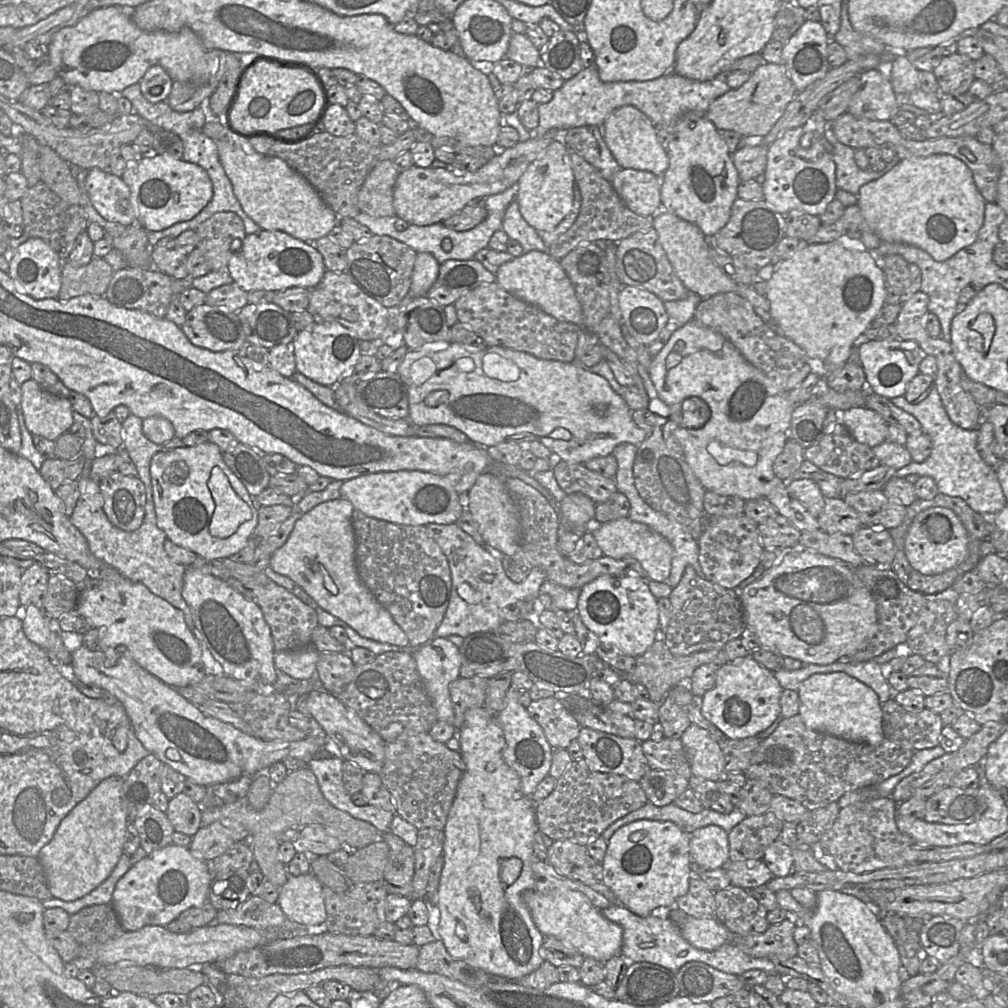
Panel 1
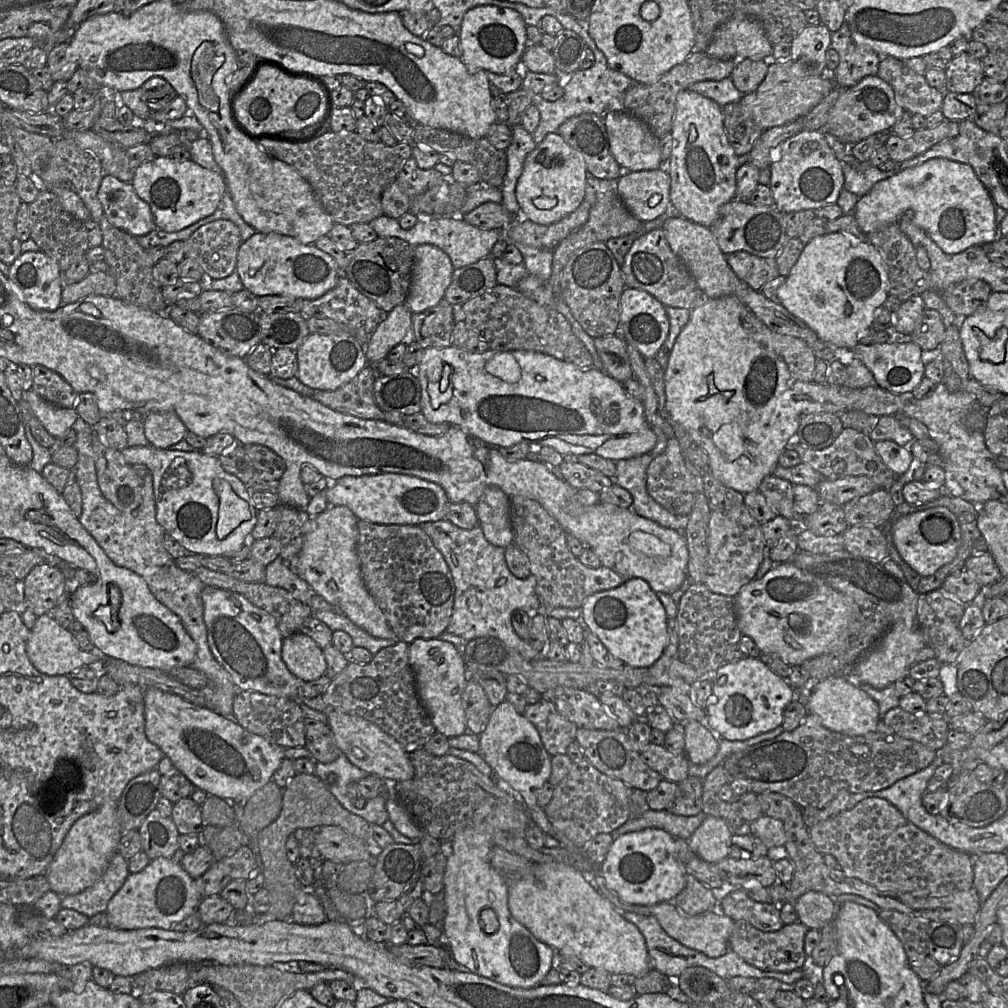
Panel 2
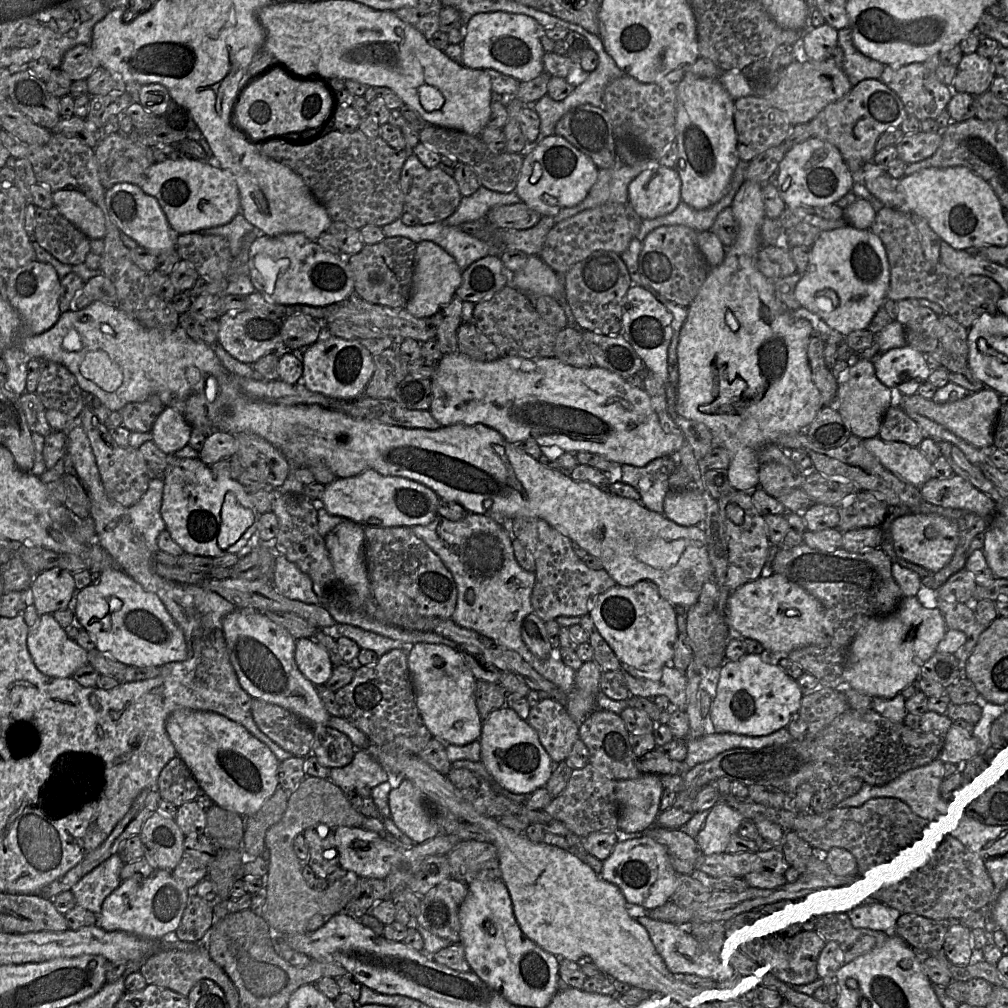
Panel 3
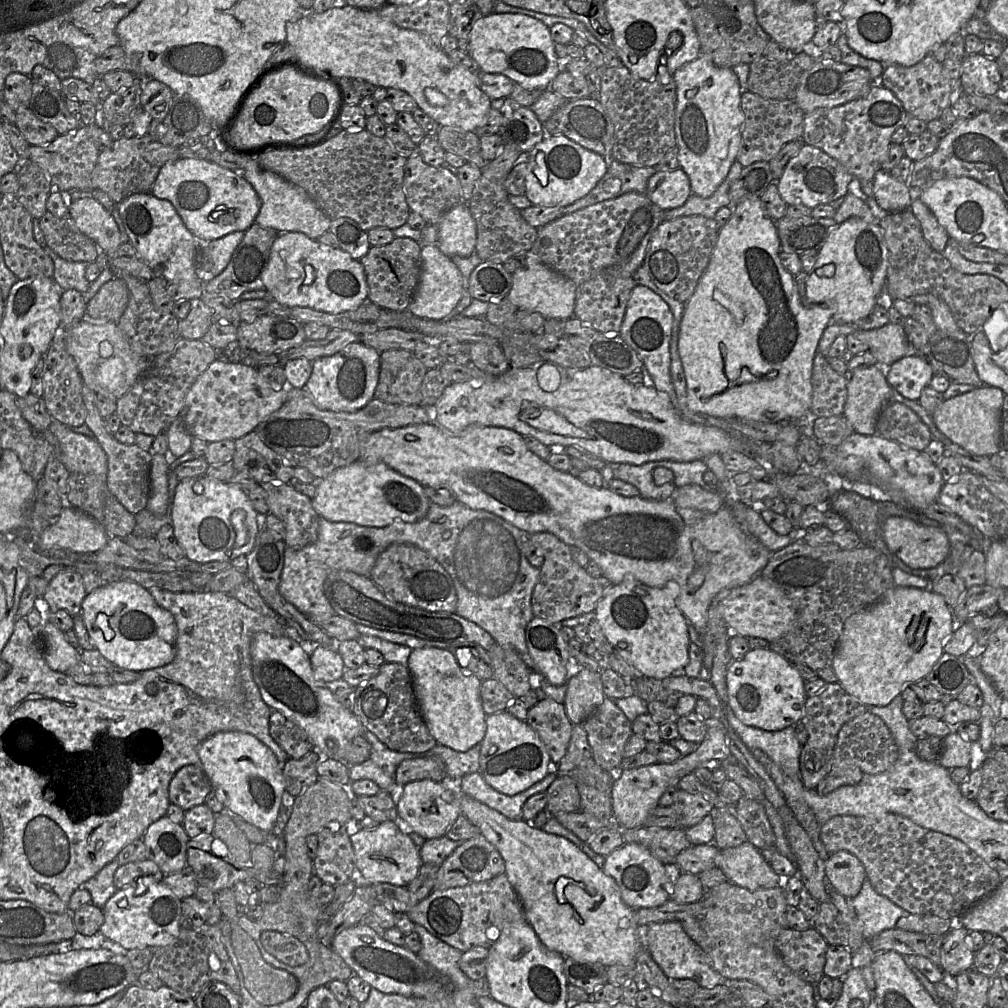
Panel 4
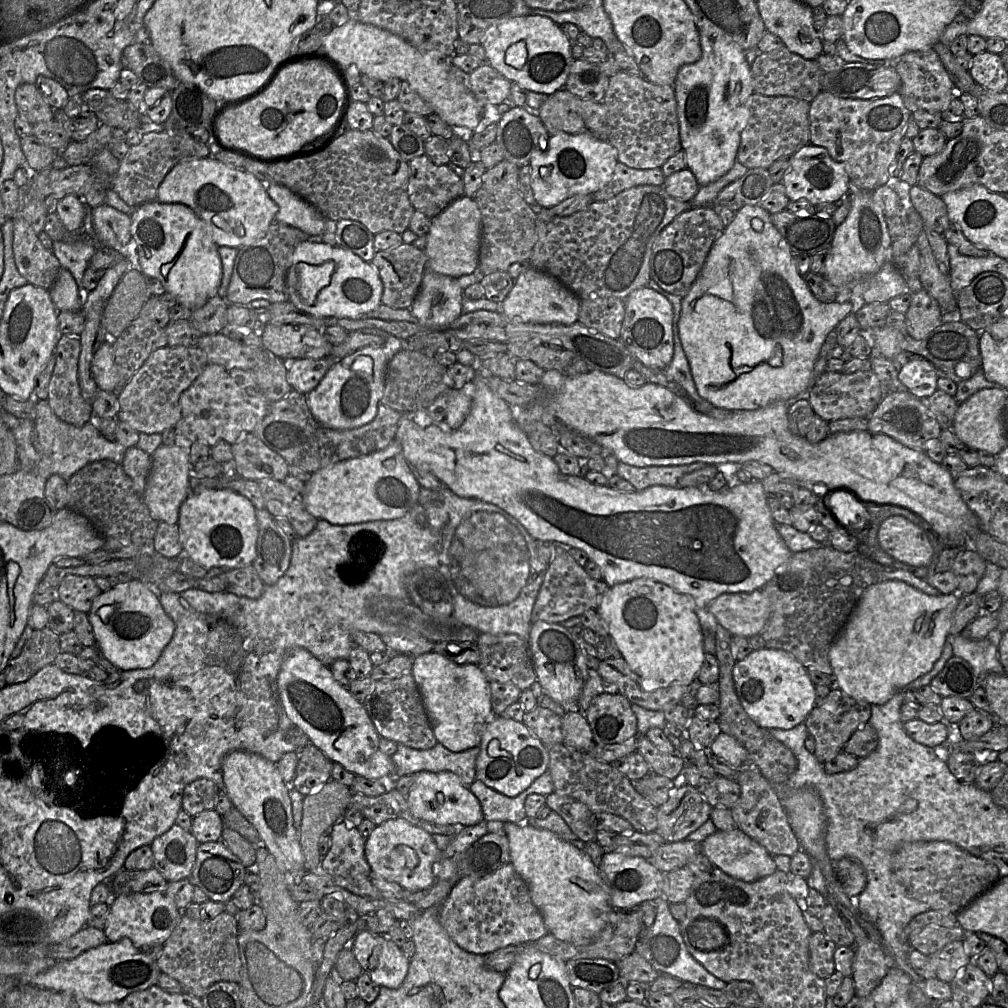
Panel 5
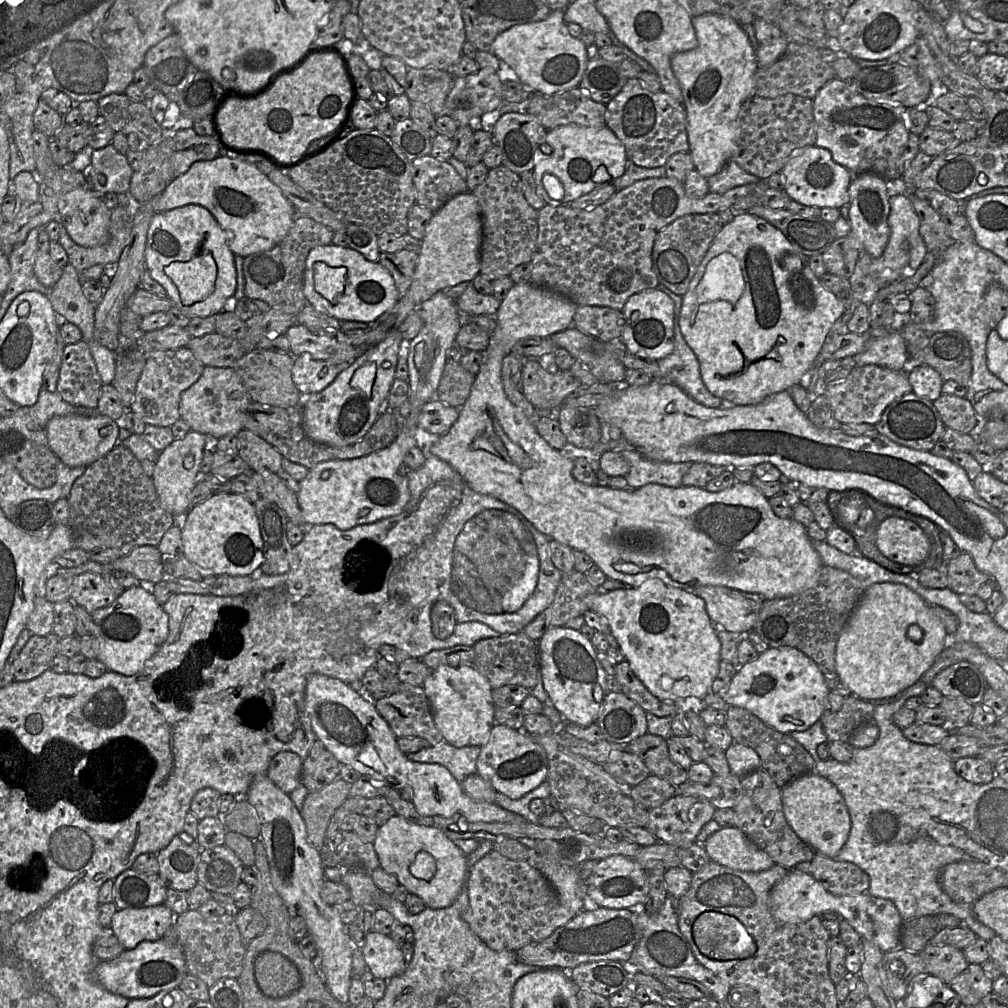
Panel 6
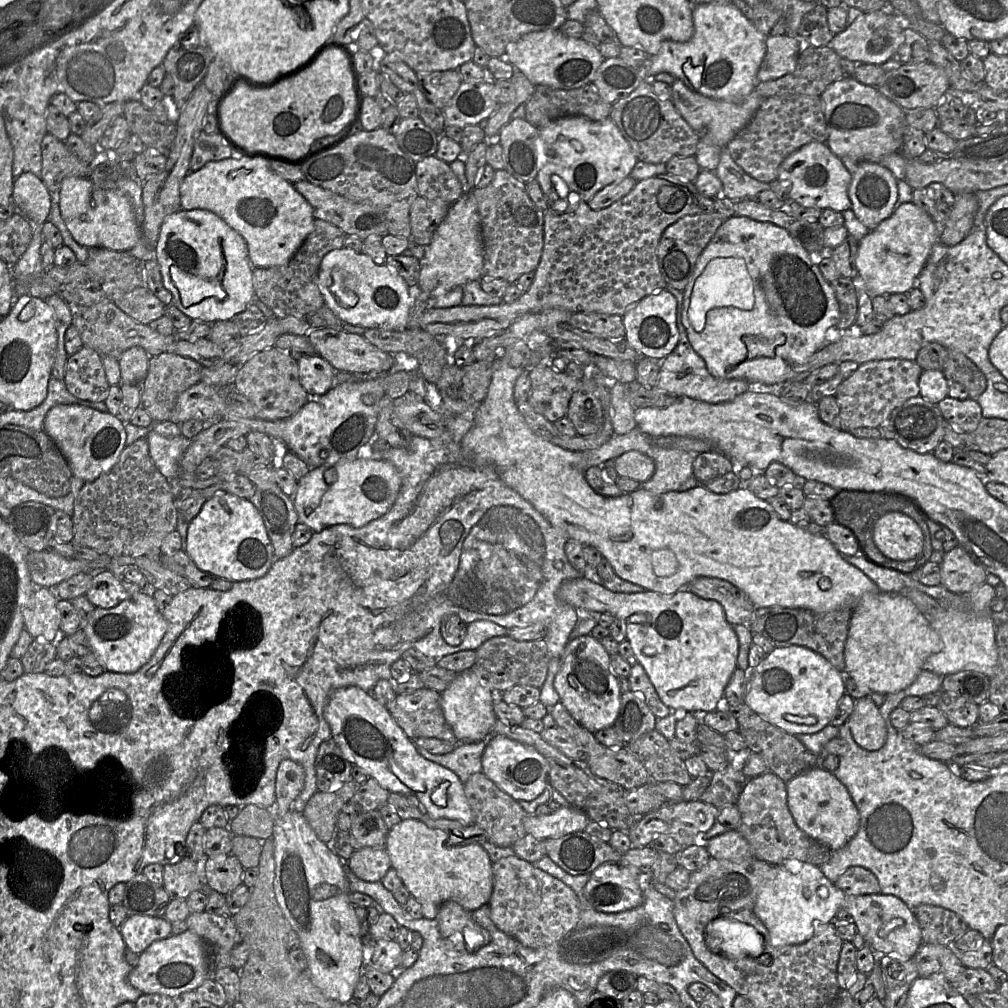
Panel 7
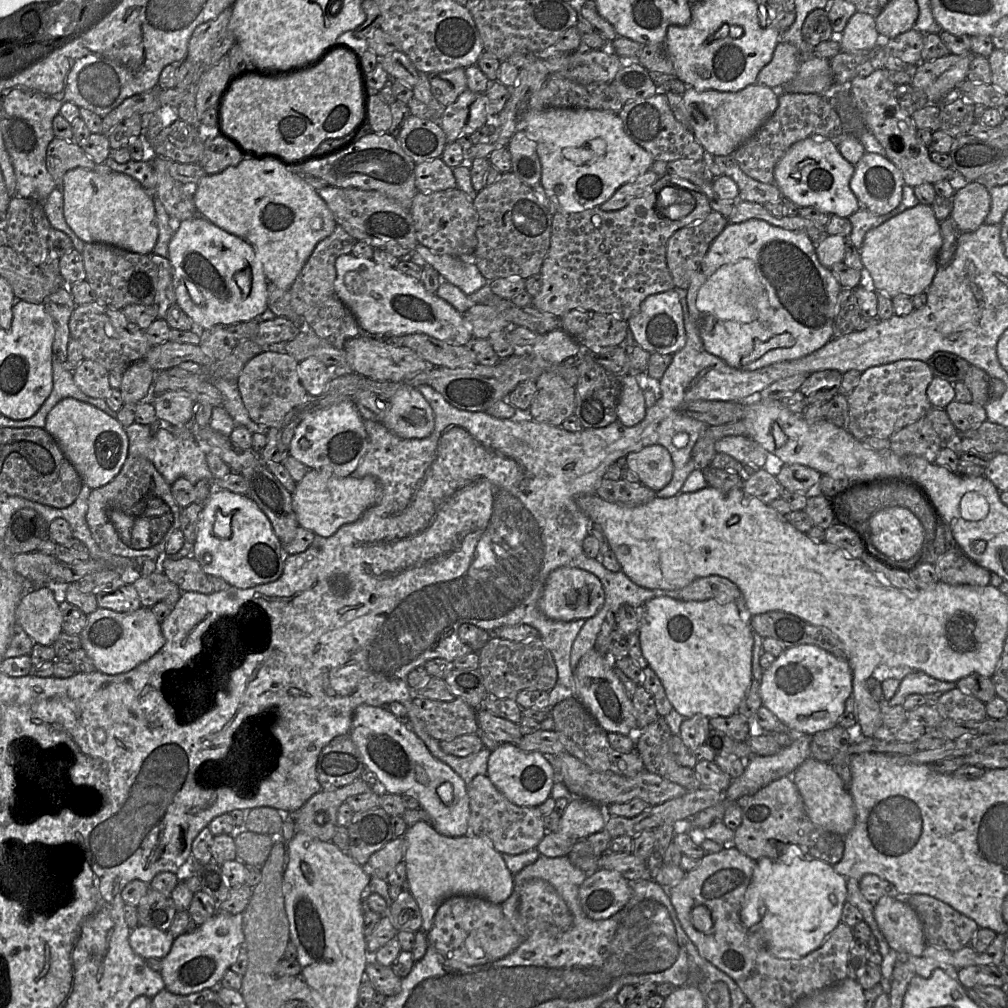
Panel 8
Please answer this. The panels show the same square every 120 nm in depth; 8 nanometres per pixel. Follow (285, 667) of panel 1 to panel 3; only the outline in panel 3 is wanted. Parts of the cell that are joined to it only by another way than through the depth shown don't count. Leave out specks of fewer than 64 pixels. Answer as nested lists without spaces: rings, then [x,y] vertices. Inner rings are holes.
[[[312,638],[296,640],[294,659],[300,672],[314,685],[324,685],[334,669],[326,650]]]

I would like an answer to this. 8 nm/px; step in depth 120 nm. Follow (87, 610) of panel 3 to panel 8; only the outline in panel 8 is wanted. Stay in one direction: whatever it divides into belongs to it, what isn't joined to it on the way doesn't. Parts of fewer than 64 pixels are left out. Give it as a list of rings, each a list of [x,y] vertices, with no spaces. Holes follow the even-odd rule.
[[[143,606],[132,612],[98,608],[88,615],[80,638],[82,648],[92,659],[96,670],[105,674],[119,674],[132,670],[156,654],[165,643],[161,624],[151,609]]]

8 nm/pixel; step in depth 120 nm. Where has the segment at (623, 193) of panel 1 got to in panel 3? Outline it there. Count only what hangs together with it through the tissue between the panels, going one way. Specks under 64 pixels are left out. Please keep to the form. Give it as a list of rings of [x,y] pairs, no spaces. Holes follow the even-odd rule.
[[[653,162],[649,169],[637,175],[628,186],[628,204],[643,219],[654,219],[675,210],[681,202],[681,179],[675,168]]]

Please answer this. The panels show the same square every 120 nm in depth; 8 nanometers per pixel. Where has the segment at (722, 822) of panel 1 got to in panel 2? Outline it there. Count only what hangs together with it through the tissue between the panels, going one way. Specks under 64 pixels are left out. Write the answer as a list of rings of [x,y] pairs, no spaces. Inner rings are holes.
[[[647,810],[641,817],[629,819],[622,826],[615,829],[611,835],[615,840],[629,832],[641,831],[646,828],[658,828],[671,834],[674,838],[687,840],[701,825],[707,815],[700,811],[694,816],[675,815],[668,810]]]

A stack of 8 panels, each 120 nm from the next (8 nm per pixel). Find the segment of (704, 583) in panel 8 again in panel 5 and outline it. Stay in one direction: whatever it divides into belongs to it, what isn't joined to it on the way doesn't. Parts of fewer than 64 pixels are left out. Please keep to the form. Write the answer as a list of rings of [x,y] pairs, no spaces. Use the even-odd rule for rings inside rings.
[[[757,589],[751,593],[721,594],[708,605],[707,610],[733,636],[746,638],[760,634],[770,616],[769,599],[763,589]]]

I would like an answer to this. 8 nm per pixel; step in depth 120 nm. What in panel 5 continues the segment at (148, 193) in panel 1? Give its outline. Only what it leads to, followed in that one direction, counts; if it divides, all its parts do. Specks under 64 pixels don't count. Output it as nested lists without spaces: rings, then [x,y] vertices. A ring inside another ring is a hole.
[[[213,157],[175,165],[160,184],[157,201],[188,206],[210,227],[218,247],[237,249],[263,237],[278,212],[278,206],[269,196],[267,186],[256,176]]]

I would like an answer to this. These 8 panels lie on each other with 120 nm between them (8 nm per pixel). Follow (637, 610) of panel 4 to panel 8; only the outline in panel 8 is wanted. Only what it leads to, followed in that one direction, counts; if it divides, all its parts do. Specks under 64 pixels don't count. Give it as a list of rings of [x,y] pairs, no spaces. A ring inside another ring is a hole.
[[[561,567],[549,574],[539,601],[539,609],[549,619],[570,622],[592,618],[603,607],[604,602],[604,588],[594,574],[578,568]],[[657,596],[644,604],[638,634],[641,651],[661,681],[667,698],[684,718],[703,715],[707,718],[727,717],[737,713],[753,679],[753,631],[733,602],[680,601],[668,596]]]

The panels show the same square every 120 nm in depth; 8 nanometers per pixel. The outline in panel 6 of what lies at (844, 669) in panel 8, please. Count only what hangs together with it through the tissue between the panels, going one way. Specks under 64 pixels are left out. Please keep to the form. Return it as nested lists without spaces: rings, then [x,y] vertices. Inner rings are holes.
[[[792,647],[770,648],[737,671],[728,688],[719,696],[730,706],[747,709],[765,724],[788,734],[804,731],[823,715],[830,690],[816,663],[803,652]]]

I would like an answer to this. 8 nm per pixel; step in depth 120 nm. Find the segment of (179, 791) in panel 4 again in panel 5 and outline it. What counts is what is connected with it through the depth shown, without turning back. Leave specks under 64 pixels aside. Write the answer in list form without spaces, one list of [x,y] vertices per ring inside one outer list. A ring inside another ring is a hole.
[[[199,778],[189,783],[182,796],[182,809],[191,817],[215,808],[220,788],[211,780]]]

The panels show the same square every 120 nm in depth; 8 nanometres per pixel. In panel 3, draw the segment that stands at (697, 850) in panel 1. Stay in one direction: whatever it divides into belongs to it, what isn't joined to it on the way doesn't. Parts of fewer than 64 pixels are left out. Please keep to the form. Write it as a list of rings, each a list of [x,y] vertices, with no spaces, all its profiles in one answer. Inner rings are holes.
[[[716,803],[695,838],[704,855],[726,852],[731,836],[737,833],[743,816],[727,805]]]

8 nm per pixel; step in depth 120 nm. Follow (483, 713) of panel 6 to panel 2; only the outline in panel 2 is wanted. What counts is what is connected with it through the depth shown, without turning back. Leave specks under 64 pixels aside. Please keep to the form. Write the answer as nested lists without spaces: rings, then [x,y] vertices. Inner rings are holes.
[[[416,639],[409,644],[409,663],[415,676],[418,697],[437,732],[448,738],[467,732],[463,693],[466,667],[460,651],[440,639]]]

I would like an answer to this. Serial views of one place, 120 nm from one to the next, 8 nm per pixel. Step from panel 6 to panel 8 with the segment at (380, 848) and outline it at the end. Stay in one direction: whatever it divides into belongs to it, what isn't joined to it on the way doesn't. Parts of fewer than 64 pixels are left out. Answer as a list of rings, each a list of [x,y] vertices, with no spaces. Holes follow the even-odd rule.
[[[424,821],[409,826],[402,837],[406,841],[403,859],[406,864],[406,880],[421,911],[421,931],[425,933],[432,929],[440,904],[451,896],[477,896],[501,904],[514,890],[514,875],[488,838],[472,834],[447,837]]]

